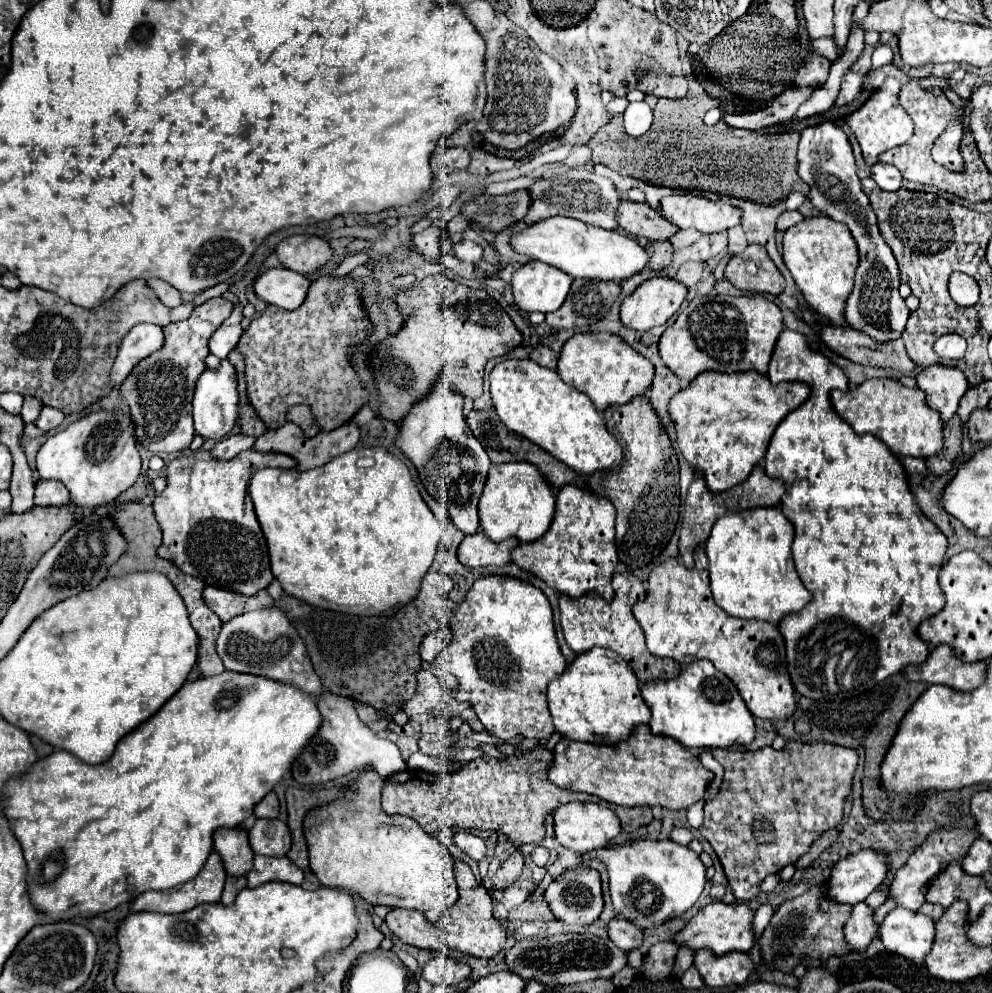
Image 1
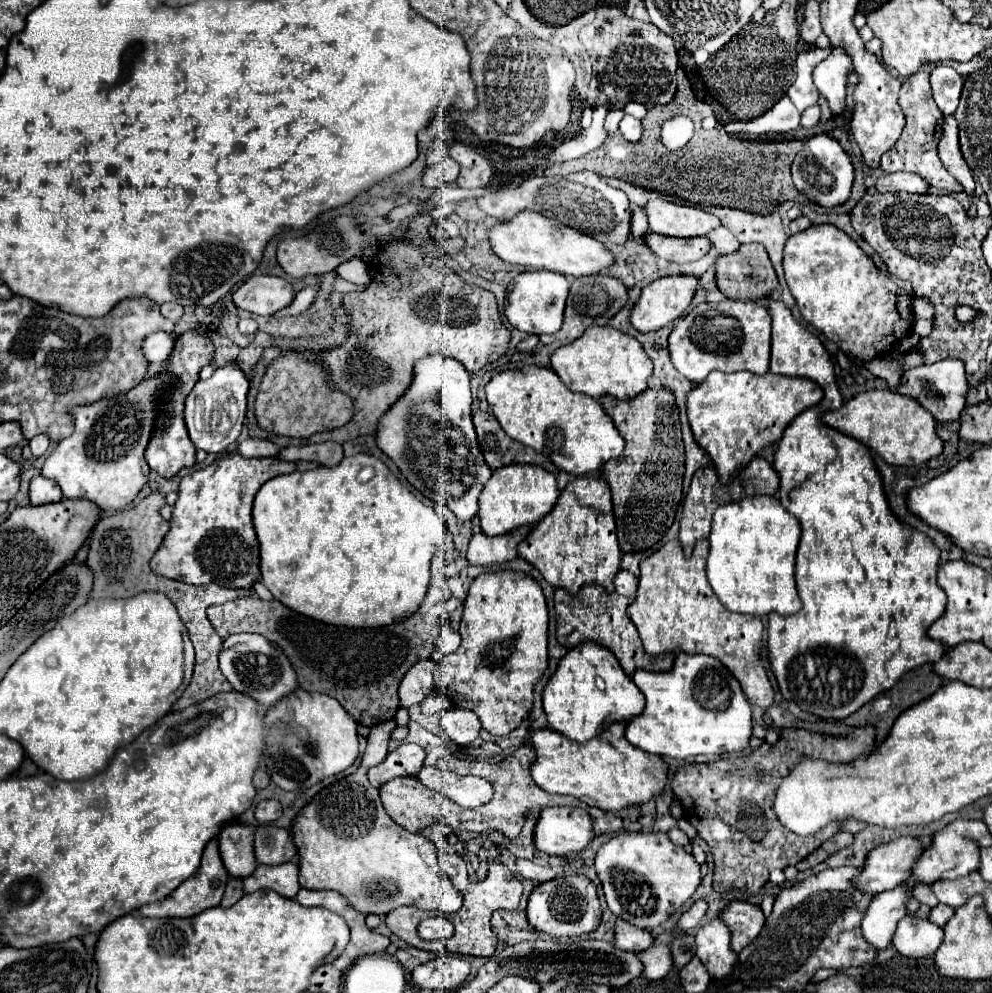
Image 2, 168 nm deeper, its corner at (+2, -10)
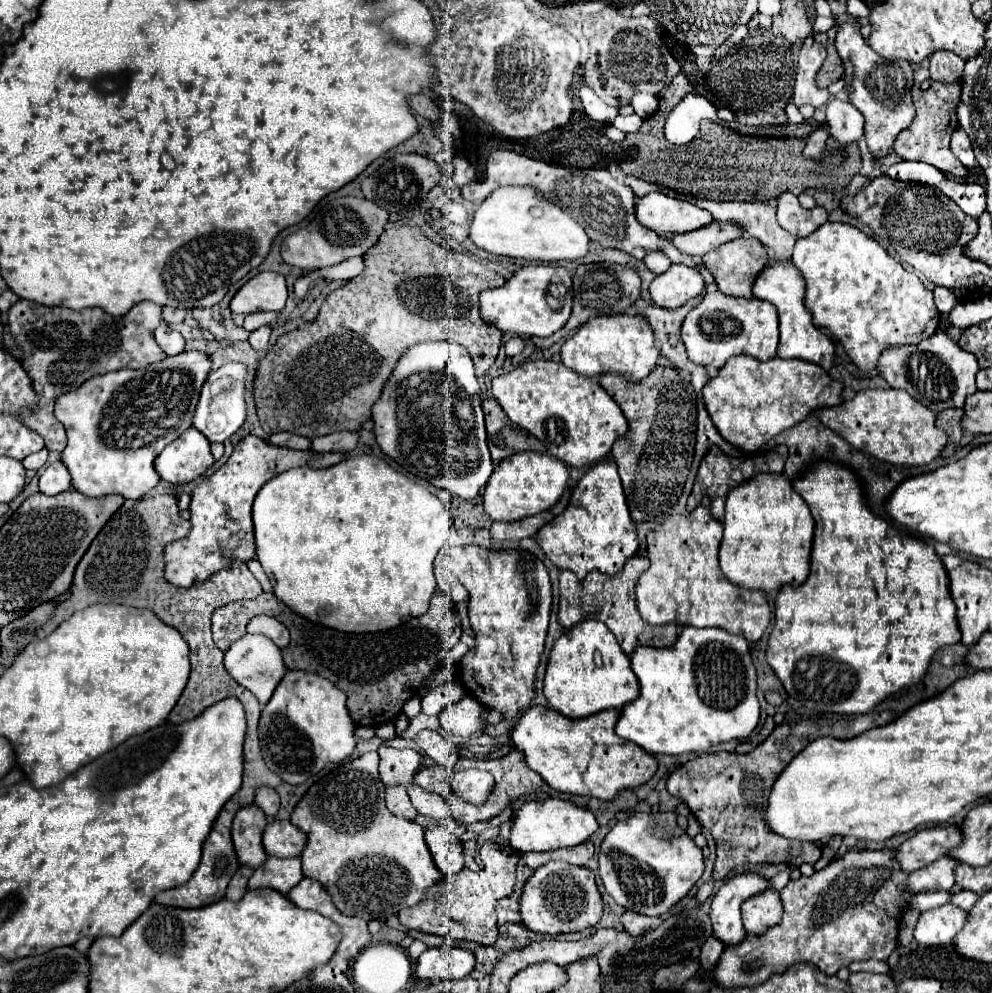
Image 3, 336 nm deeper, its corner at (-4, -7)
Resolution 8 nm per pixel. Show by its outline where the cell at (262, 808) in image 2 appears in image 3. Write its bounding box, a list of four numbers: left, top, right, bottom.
[255,787,279,817]

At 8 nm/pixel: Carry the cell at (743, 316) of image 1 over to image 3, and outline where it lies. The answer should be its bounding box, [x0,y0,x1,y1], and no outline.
[681,291,779,369]

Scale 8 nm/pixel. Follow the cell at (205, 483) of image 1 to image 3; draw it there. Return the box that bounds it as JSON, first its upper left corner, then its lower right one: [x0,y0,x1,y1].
[163,435,345,587]

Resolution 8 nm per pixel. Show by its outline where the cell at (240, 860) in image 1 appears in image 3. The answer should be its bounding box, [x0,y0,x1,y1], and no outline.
[231,805,267,869]

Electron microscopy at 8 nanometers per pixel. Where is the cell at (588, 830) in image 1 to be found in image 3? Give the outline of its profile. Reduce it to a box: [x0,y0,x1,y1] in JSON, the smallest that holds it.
[509,797,599,853]

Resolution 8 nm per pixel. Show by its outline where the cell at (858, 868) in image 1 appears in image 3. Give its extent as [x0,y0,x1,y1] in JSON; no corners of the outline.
[895,827,961,873]

